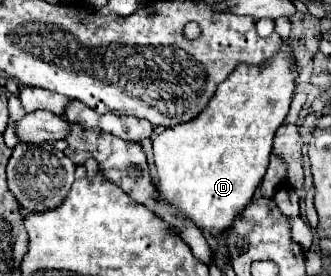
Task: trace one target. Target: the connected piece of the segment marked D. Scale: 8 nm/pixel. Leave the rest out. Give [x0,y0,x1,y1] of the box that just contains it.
[154,42,298,236]

